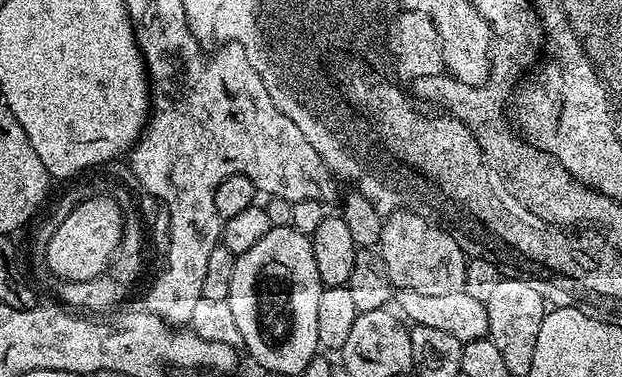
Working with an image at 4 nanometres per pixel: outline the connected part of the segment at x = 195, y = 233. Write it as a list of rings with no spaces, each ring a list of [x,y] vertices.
[[[196,38],[192,41],[139,41],[138,46],[146,61],[146,75],[152,86],[152,112],[147,120],[146,128],[142,130],[141,137],[128,154],[128,164],[133,173],[133,180],[137,183],[139,181],[147,194],[157,198],[170,212],[171,217],[171,245],[164,255],[166,266],[163,267],[162,274],[155,279],[154,286],[151,287],[150,294],[146,297],[145,308],[170,325],[186,327],[189,326],[192,319],[192,310],[196,307],[196,299],[202,297],[204,275],[208,272],[208,259],[212,256],[210,245],[206,245],[206,209],[210,209],[210,189],[217,189],[228,175],[243,173],[263,194],[301,203],[301,201],[334,200],[338,191],[336,187],[338,181],[324,163],[322,156],[316,151],[316,147],[312,147],[312,143],[308,143],[308,139],[304,139],[300,127],[296,127],[296,123],[292,123],[292,119],[288,119],[288,115],[284,115],[284,111],[280,111],[280,107],[276,107],[276,103],[272,103],[272,95],[268,95],[268,87],[264,87],[264,79],[260,79],[260,75],[254,72],[252,63],[239,41],[227,41],[219,44],[213,50],[213,52],[215,51],[214,57],[205,57],[202,54],[203,46]]]

